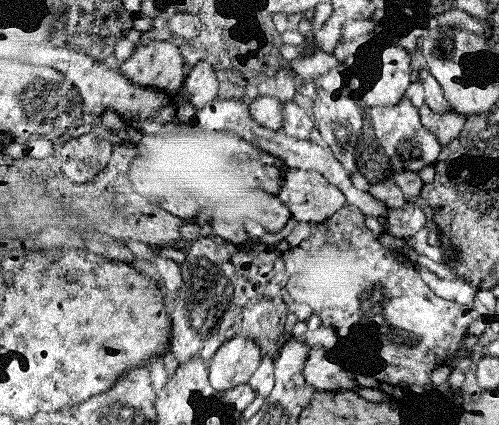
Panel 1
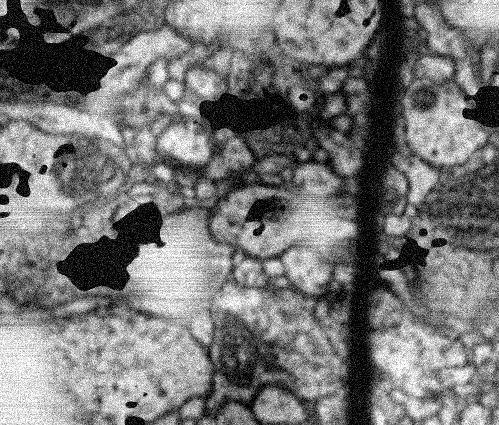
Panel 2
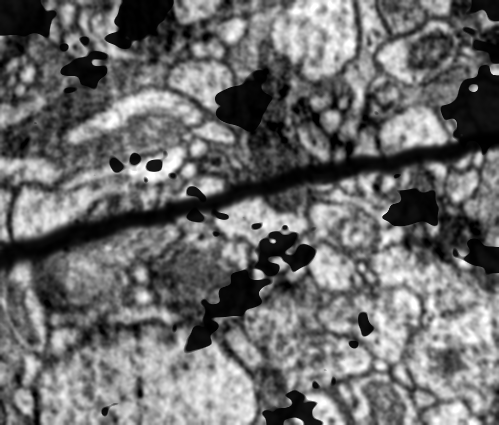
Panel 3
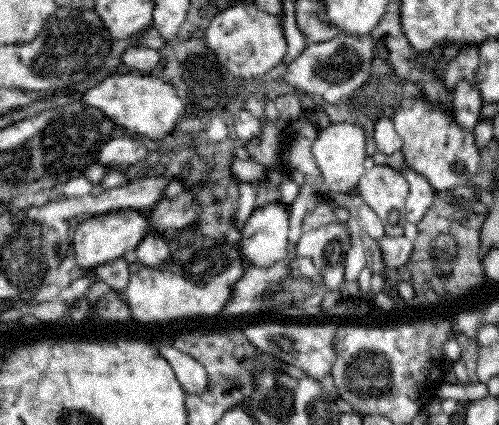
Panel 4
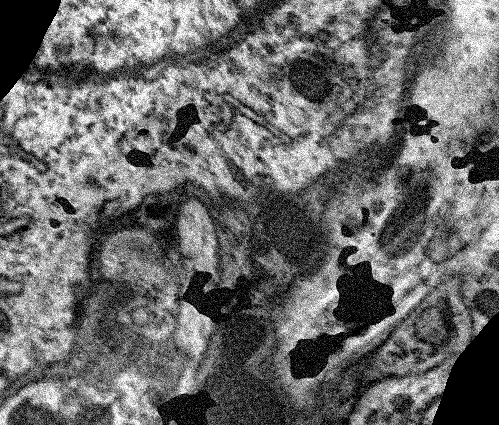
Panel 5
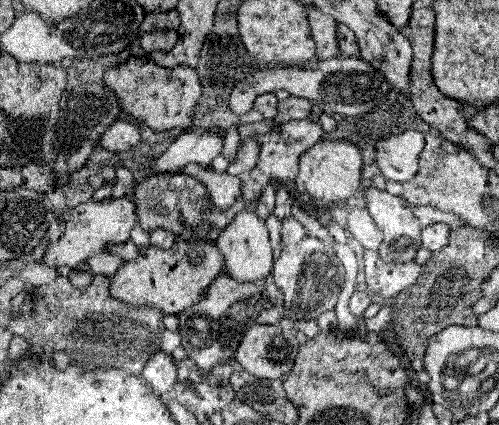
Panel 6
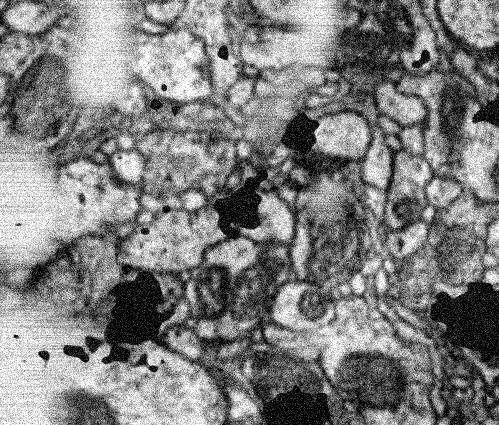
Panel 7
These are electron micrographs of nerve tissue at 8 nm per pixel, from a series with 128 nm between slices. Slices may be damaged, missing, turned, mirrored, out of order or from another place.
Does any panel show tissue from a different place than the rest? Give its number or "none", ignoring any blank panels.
5

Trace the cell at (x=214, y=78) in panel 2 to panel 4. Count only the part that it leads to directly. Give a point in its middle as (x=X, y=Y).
(x=119, y=151)

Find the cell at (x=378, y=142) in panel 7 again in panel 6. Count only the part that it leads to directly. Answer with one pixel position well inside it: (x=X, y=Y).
(x=361, y=224)

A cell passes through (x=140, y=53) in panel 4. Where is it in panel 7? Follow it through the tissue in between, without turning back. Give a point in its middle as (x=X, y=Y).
(x=164, y=13)

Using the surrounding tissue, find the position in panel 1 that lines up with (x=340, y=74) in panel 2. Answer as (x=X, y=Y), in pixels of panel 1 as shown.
(x=292, y=19)

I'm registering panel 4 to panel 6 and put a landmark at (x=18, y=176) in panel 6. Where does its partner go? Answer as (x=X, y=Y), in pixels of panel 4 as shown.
(x=13, y=197)

